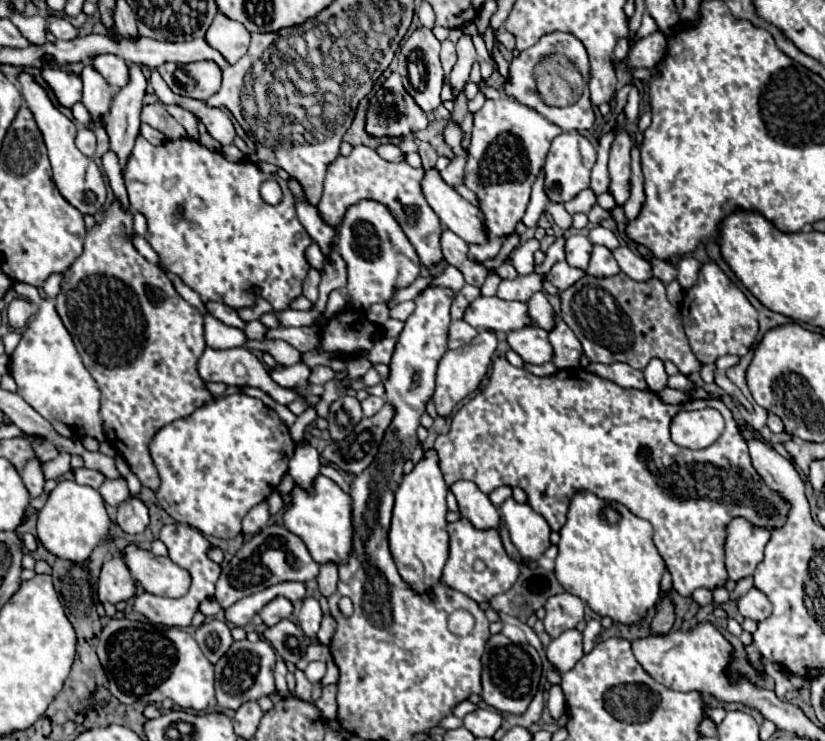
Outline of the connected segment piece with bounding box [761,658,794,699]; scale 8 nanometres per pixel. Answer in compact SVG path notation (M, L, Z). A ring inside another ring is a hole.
M762 658L761 662L765 672L774 679L776 695L780 699L784 698L786 692L789 692L794 689L792 683L788 679L786 679L784 675L782 675L775 669L773 663L769 662L765 658Z

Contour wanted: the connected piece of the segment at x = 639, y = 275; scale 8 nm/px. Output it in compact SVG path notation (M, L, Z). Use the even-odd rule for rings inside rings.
M619 247L619 249L613 251L613 255L615 255L621 271L625 275L629 275L631 279L635 279L635 281L649 281L653 277L651 265L643 257L635 255L629 247Z

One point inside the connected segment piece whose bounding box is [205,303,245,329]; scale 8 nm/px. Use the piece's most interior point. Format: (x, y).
(222, 312)

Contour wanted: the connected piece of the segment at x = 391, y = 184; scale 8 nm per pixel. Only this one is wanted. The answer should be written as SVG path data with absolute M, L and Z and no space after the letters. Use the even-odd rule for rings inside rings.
M363 145L355 147L349 157L339 155L335 163L331 163L331 167L327 169L325 183L323 183L323 197L317 205L319 217L329 227L337 227L351 205L363 199L373 199L377 203L383 203L391 211L391 215L401 225L403 233L407 235L407 239L411 241L415 249L435 249L435 263L441 263L443 261L443 253L441 253L443 225L423 195L423 189L421 189L423 175L425 175L423 169L413 169L405 161L391 163L381 159L377 151L369 147L363 147Z

